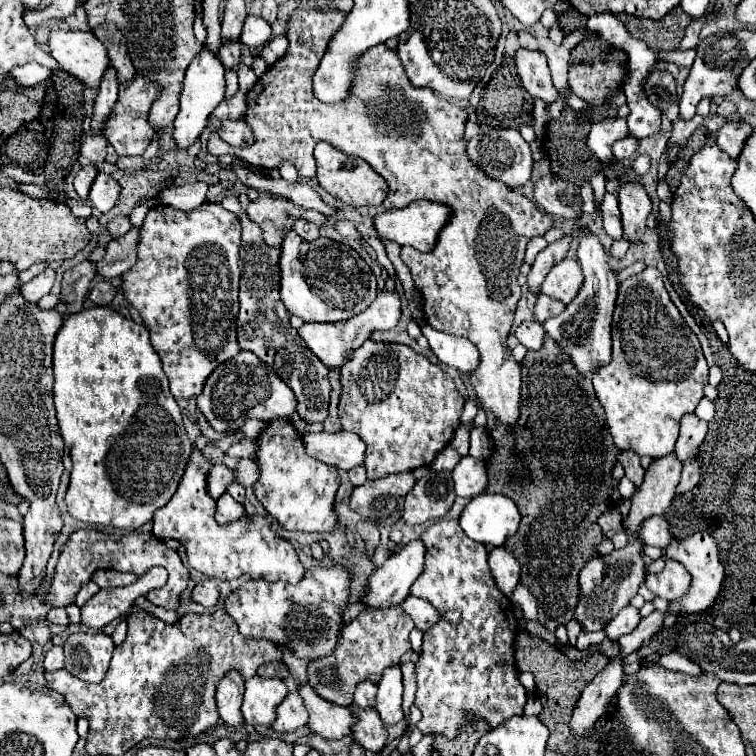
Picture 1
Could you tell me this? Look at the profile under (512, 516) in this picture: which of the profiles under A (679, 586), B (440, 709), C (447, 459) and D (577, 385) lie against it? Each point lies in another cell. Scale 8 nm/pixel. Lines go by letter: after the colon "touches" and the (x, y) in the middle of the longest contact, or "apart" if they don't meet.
A: apart
B: touches (469, 536)
C: apart
D: touches (517, 508)

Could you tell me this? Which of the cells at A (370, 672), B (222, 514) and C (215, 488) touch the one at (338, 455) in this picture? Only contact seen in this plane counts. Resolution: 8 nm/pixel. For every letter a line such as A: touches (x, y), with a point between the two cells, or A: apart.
A: apart
B: apart
C: apart

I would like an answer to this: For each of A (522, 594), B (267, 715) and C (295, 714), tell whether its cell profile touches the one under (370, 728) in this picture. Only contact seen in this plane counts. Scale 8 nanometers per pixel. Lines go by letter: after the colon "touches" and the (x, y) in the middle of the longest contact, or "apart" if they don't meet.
A: apart
B: apart
C: apart

